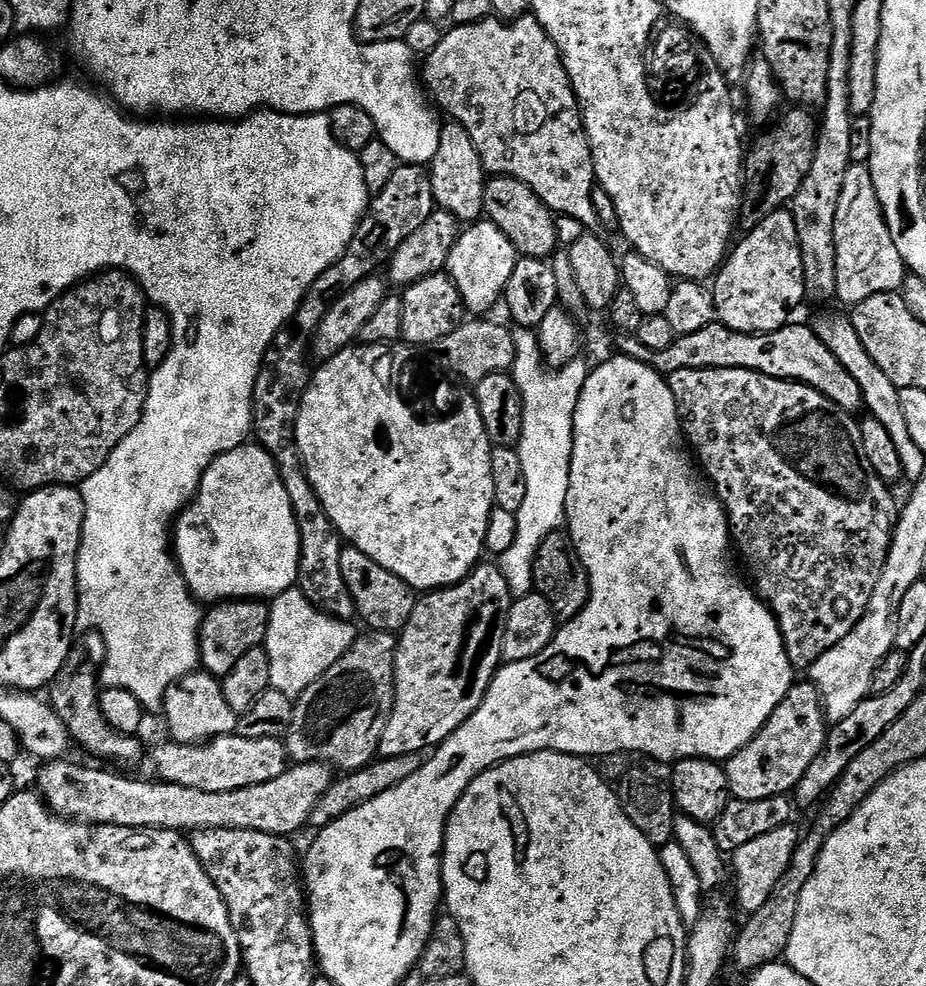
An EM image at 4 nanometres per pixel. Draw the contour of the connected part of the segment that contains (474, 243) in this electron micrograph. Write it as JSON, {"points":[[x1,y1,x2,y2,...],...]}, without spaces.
{"points":[[481,218,469,223,468,228,457,235,454,246,448,255,446,274,454,282,462,298,465,309,472,314,488,314,492,307,501,303,504,295,504,283,514,270,518,253,515,246,494,226,492,221]]}

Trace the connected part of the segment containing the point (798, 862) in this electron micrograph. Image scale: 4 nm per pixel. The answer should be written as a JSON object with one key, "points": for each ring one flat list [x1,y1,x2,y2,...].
{"points":[[809,827,801,835,798,846,794,850,794,856,790,858,790,864,778,878,778,886,774,886,774,892,770,898,766,898,766,906,762,910,751,913,744,924,744,929,739,929,734,940,734,947,730,953,731,959,736,960,740,968,755,970,763,964,779,961,783,957,786,946,790,942,790,934,794,930,794,918,798,914,798,898,802,898,802,890,806,882,810,882,810,874,814,874,814,866,820,857,820,851,824,843,814,834,813,828]]}

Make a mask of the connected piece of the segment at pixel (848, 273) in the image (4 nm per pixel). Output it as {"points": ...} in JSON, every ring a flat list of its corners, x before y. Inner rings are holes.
{"points":[[851,164,846,170,842,198,838,198,838,212,834,214,834,250,838,270,837,301,855,306,874,294,901,291,906,265,898,254,898,246,894,246,894,238,890,238,888,223,867,164]]}

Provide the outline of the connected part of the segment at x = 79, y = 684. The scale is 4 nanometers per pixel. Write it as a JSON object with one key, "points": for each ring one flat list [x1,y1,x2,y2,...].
{"points":[[79,654,73,655,58,670,50,685,50,703,58,718,64,723,69,737,76,740,88,752,101,756,104,760,117,760,120,764,128,764,140,756,139,739,136,736,121,736,119,732,111,731,107,724,102,722,100,715,100,694,98,687,97,665,83,660]]}

